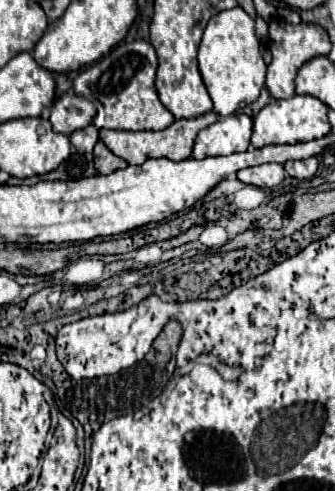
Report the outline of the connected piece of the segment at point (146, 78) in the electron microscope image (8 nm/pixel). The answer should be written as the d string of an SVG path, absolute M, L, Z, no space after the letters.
M132 41L114 47L106 57L80 71L74 81L74 91L86 99L94 99L96 115L93 124L98 129L126 129L126 131L160 131L166 129L174 115L160 103L154 91L156 53L148 41Z

